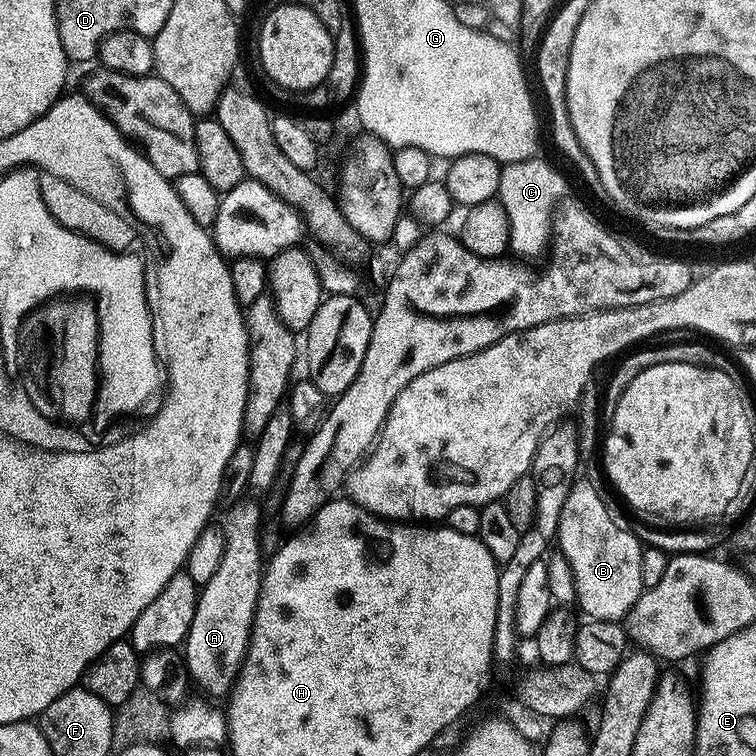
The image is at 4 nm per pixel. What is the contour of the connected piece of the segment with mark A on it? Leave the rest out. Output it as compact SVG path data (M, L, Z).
M239 499L224 516L222 527L226 538L226 550L214 578L200 588L198 606L194 610L194 622L190 622L188 636L182 645L182 668L187 679L204 696L224 696L231 693L240 668L248 653L252 637L252 623L264 581L266 557L260 549L260 510Z

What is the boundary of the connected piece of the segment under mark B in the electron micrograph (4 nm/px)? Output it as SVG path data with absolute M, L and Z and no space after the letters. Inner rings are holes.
M573 483L566 498L566 506L562 506L559 544L559 555L564 556L566 562L570 562L570 570L574 570L576 601L578 608L585 612L583 615L593 620L623 621L645 589L642 582L642 541L612 517L611 510L604 505L604 500L594 485Z

